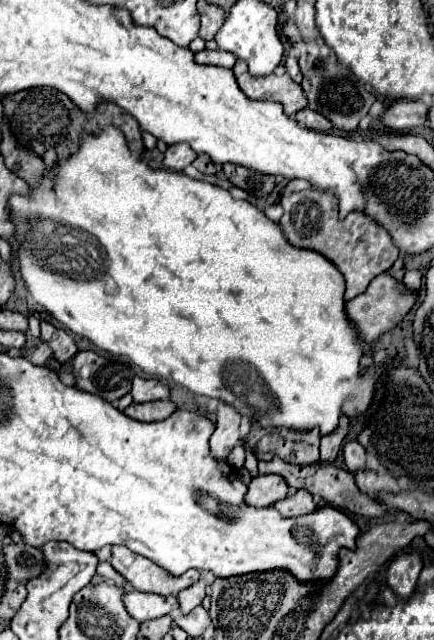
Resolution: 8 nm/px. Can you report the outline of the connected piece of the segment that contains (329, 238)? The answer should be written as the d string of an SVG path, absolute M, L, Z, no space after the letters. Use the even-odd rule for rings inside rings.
M317 189L285 193L281 197L281 205L285 209L279 221L281 231L285 233L291 245L315 249L339 267L339 271L345 275L347 281L345 301L363 293L367 285L373 281L373 277L387 271L399 257L399 249L393 245L389 233L363 213L351 213L345 221L339 221L337 199L331 193Z

